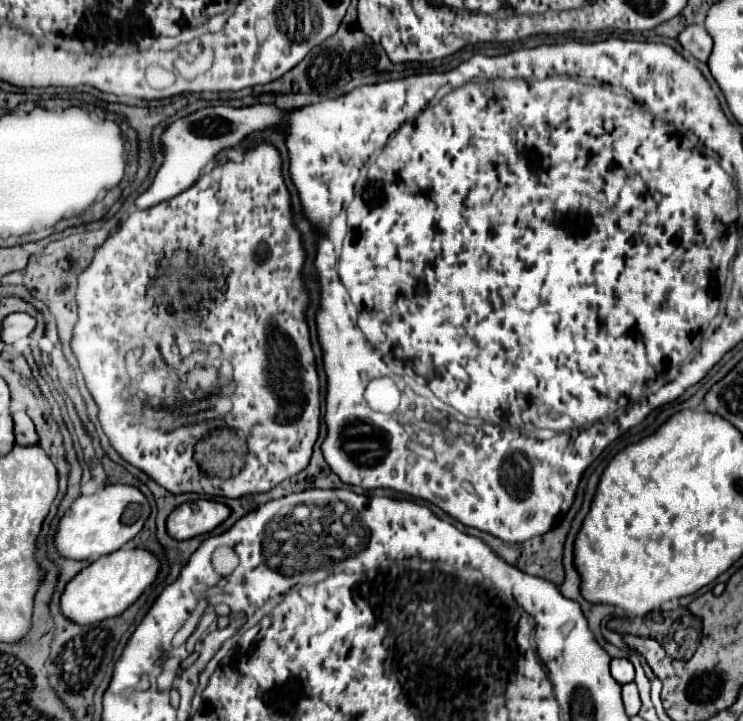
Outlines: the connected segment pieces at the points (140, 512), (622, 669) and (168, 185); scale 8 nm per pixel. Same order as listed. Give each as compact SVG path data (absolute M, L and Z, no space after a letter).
M106 485L100 493L78 497L58 521L54 545L60 557L74 561L96 561L126 545L150 515L148 499L130 485Z
M612 659L610 671L612 671L612 677L614 677L620 685L634 681L634 667L632 667L632 663L630 663L628 659Z
M226 105L206 107L206 109L198 109L198 111L190 113L188 117L176 119L160 135L164 161L162 161L152 185L134 199L134 207L148 209L164 199L176 197L180 191L188 189L200 177L200 171L212 161L212 157L218 151L234 147L248 133L260 131L260 129L276 125L276 123L280 123L280 111L276 111L276 107L268 107L268 105L252 105L252 107L240 107L240 109L226 107Z

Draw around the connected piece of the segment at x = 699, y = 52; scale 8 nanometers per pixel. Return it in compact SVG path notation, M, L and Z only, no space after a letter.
M690 25L686 27L680 35L678 35L678 41L680 45L690 51L698 61L708 61L710 53L712 53L712 47L714 47L714 41L712 37L708 35L708 31L702 27L702 25Z

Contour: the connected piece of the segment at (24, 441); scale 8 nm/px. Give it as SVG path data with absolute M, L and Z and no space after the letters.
M24 411L12 413L12 419L14 419L14 437L16 437L16 443L18 445L36 445L38 443L38 435L34 431L32 419Z

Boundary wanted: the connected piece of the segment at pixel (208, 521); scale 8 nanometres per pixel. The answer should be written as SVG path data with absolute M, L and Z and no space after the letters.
M206 499L182 503L168 515L166 531L174 539L180 539L180 541L190 539L190 537L212 531L228 515L230 515L230 509L222 503L214 503L214 501L206 501Z

